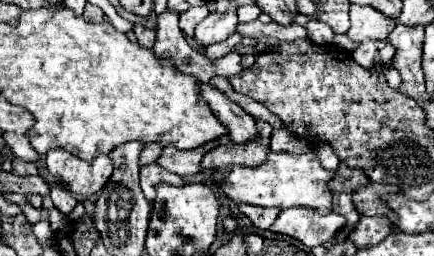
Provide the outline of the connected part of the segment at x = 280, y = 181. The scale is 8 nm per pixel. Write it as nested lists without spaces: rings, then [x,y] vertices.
[[[269,152],[267,162],[257,166],[257,168],[245,168],[245,166],[233,166],[233,170],[227,174],[225,182],[223,182],[223,190],[225,194],[235,200],[237,204],[245,202],[245,204],[253,204],[253,206],[263,206],[263,208],[311,208],[317,210],[319,214],[329,214],[333,210],[331,198],[333,192],[329,190],[329,182],[335,178],[337,172],[329,172],[321,166],[319,158],[315,152],[307,152],[307,154],[277,154],[277,152]]]

